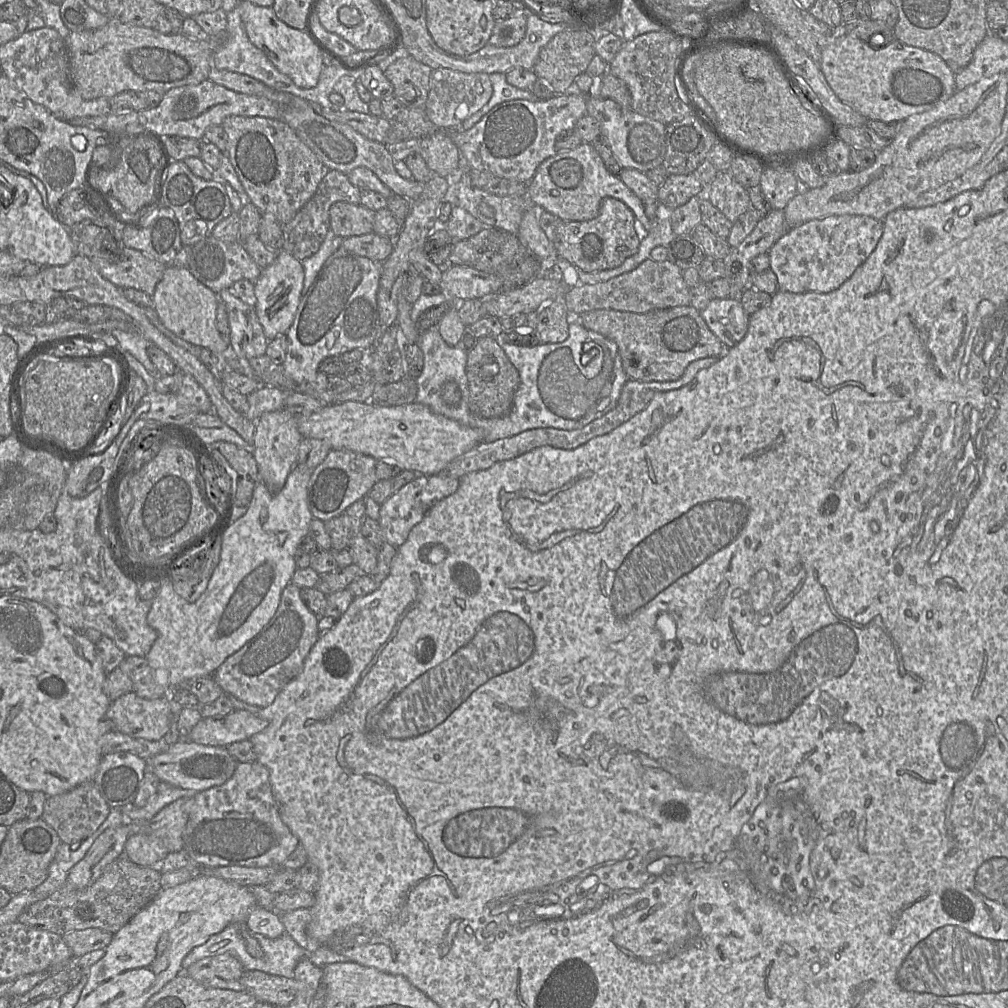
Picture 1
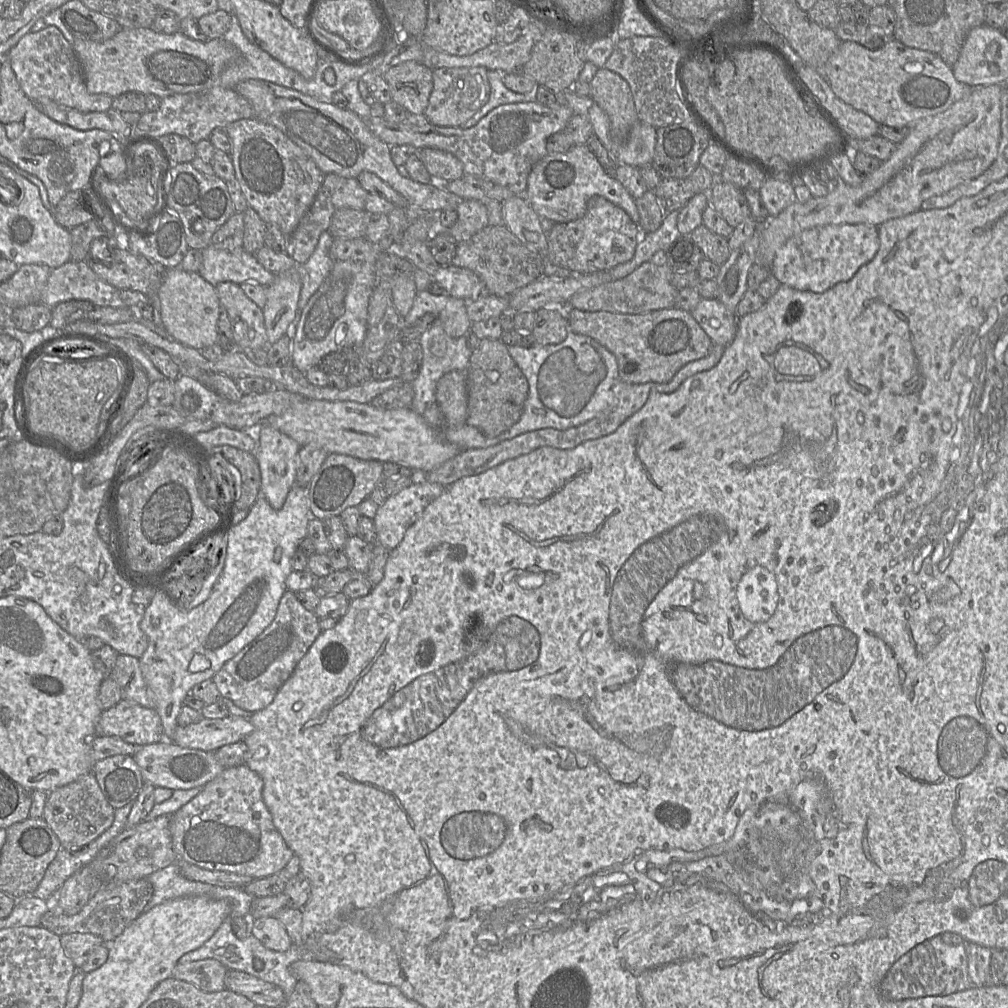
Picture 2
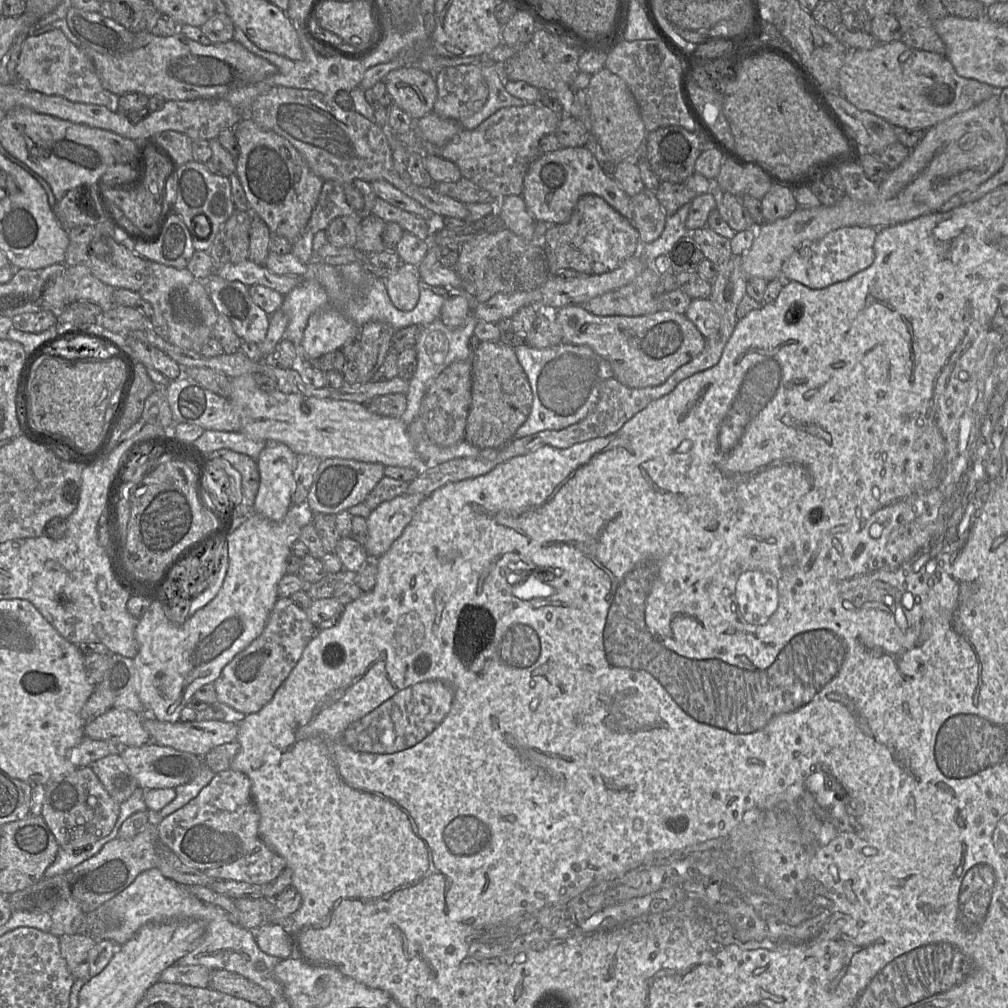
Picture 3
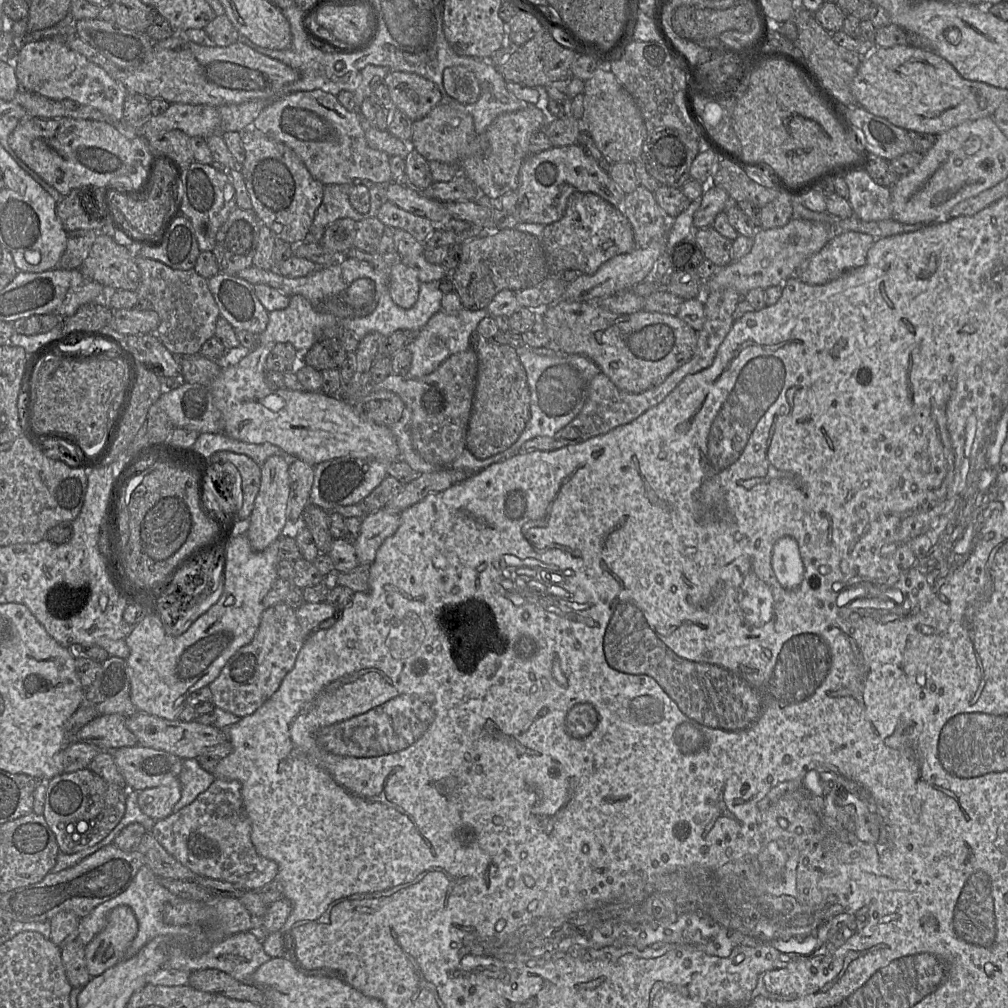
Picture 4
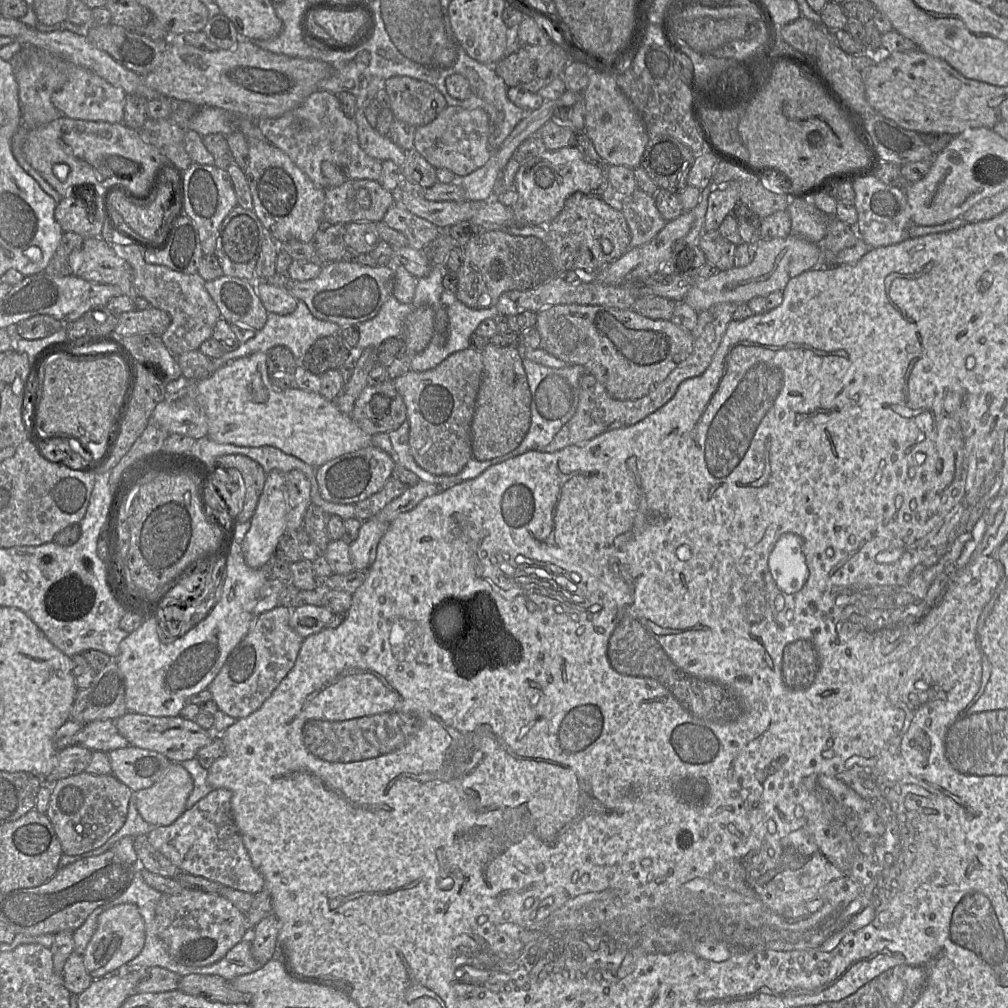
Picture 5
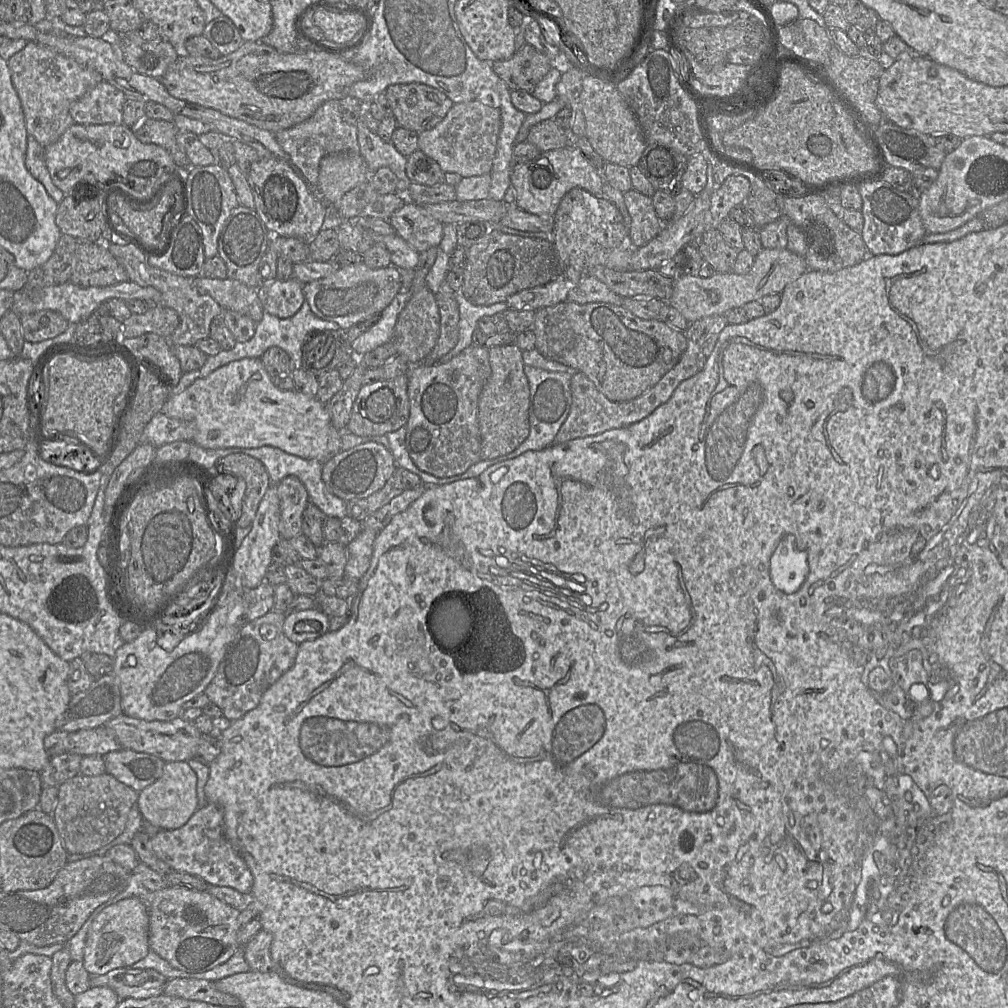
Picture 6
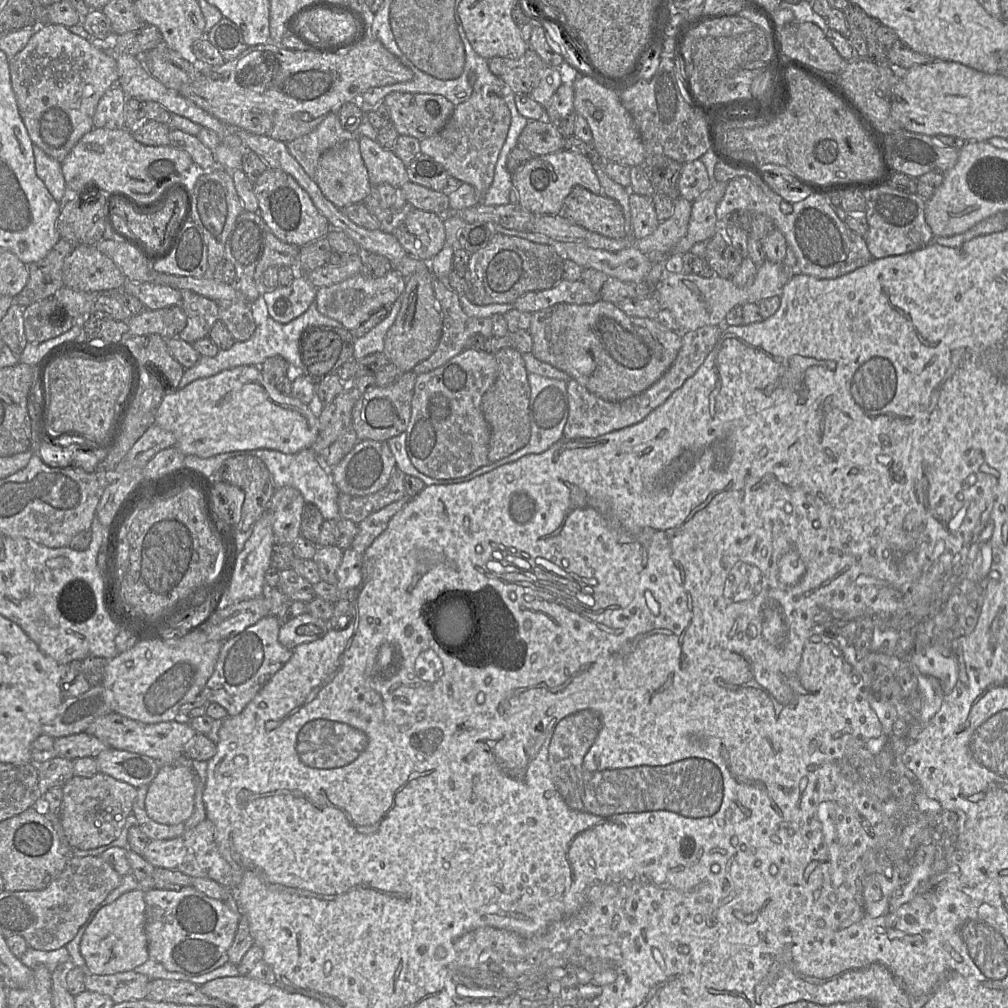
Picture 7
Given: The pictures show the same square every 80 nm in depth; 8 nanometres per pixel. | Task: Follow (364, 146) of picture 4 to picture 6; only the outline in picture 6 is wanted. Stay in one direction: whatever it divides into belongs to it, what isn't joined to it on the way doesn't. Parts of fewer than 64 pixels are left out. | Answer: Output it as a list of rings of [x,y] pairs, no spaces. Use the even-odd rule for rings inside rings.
[[[328,100],[324,102],[315,113],[307,120],[291,127],[278,131],[274,134],[277,142],[283,150],[289,155],[290,164],[301,175],[301,177],[309,184],[309,186],[317,194],[317,184],[319,176],[320,160],[331,154],[338,153],[357,153],[360,154],[360,147],[358,143],[357,126],[348,124],[342,118],[340,111],[339,100]]]

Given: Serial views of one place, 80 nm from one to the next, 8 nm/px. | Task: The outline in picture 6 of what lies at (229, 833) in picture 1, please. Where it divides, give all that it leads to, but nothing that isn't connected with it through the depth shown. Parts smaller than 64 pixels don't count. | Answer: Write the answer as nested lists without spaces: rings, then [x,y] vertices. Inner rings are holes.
[[[207,803],[198,808],[188,822],[178,829],[161,829],[150,838],[154,853],[173,871],[198,876],[209,885],[231,887],[242,894],[250,895],[254,883],[253,875],[244,859],[234,850],[225,834],[222,809]]]

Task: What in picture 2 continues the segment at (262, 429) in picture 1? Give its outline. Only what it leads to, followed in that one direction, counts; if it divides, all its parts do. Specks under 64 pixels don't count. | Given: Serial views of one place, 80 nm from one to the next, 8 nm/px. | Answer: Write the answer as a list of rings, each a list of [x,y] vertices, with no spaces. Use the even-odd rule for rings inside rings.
[[[261,424],[254,429],[254,432],[257,437],[254,456],[261,475],[260,492],[273,509],[279,510],[285,503],[290,489],[296,484],[297,453],[301,446],[289,436],[267,424]]]

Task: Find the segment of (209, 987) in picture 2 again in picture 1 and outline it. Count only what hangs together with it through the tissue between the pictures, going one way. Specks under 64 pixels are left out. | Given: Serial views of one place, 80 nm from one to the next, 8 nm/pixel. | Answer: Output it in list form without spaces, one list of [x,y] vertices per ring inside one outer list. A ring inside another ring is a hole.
[[[225,952],[214,957],[203,958],[191,964],[182,973],[206,987],[246,992],[241,983],[244,971],[240,961]]]

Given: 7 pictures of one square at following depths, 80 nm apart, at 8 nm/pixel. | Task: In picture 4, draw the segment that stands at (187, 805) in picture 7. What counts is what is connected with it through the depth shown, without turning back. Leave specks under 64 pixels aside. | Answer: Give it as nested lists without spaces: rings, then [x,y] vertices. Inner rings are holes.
[[[176,778],[168,784],[139,791],[138,804],[147,816],[158,821],[174,812],[174,806],[180,797],[181,785]]]

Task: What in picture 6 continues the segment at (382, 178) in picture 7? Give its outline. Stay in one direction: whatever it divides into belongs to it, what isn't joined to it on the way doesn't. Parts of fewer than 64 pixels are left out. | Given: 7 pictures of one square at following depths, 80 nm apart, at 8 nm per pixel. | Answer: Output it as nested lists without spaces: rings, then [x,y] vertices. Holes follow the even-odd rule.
[[[361,102],[361,116],[356,126],[360,155],[365,160],[370,174],[381,167],[387,167],[400,181],[409,181],[405,172],[406,157],[395,148],[392,142],[384,141],[367,127],[364,116],[369,109],[369,103]]]

